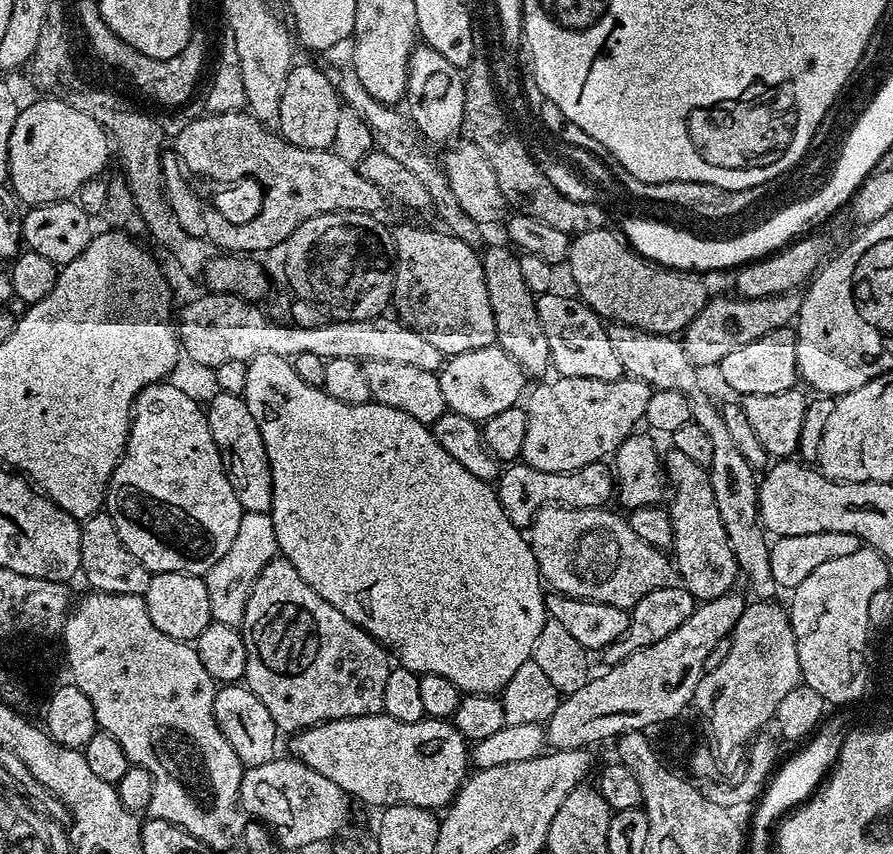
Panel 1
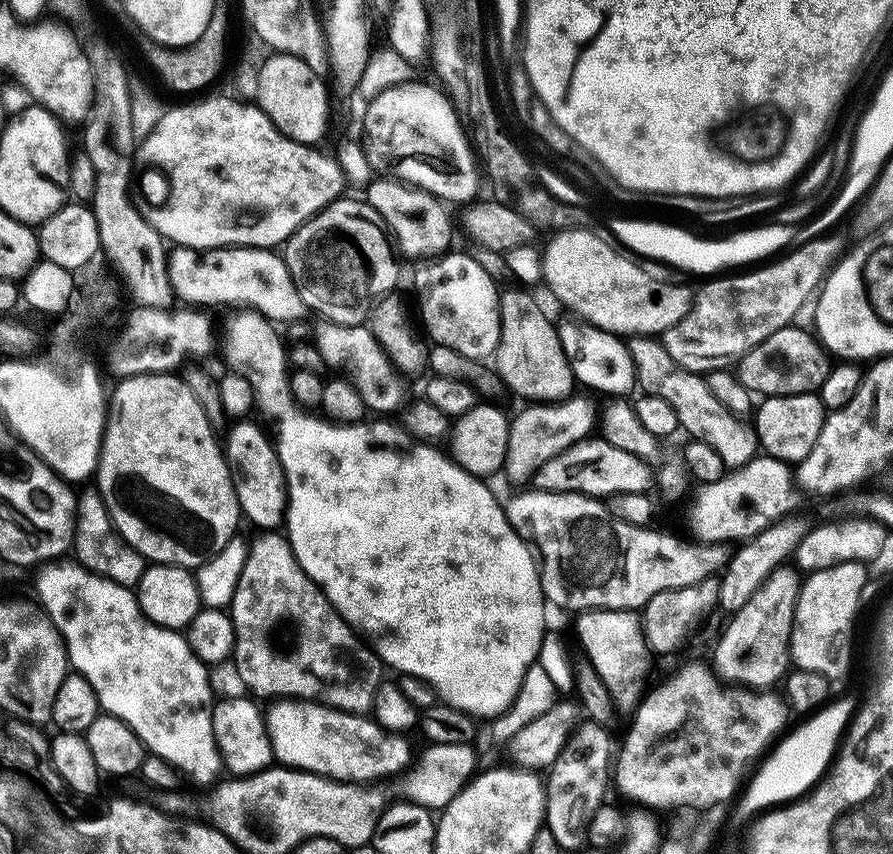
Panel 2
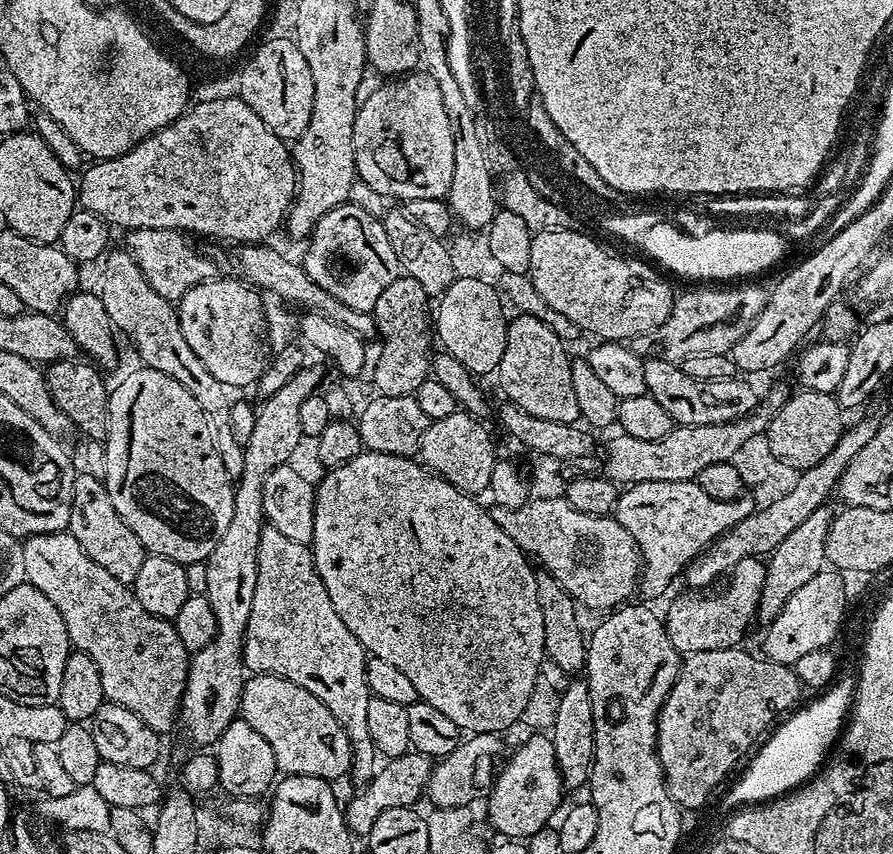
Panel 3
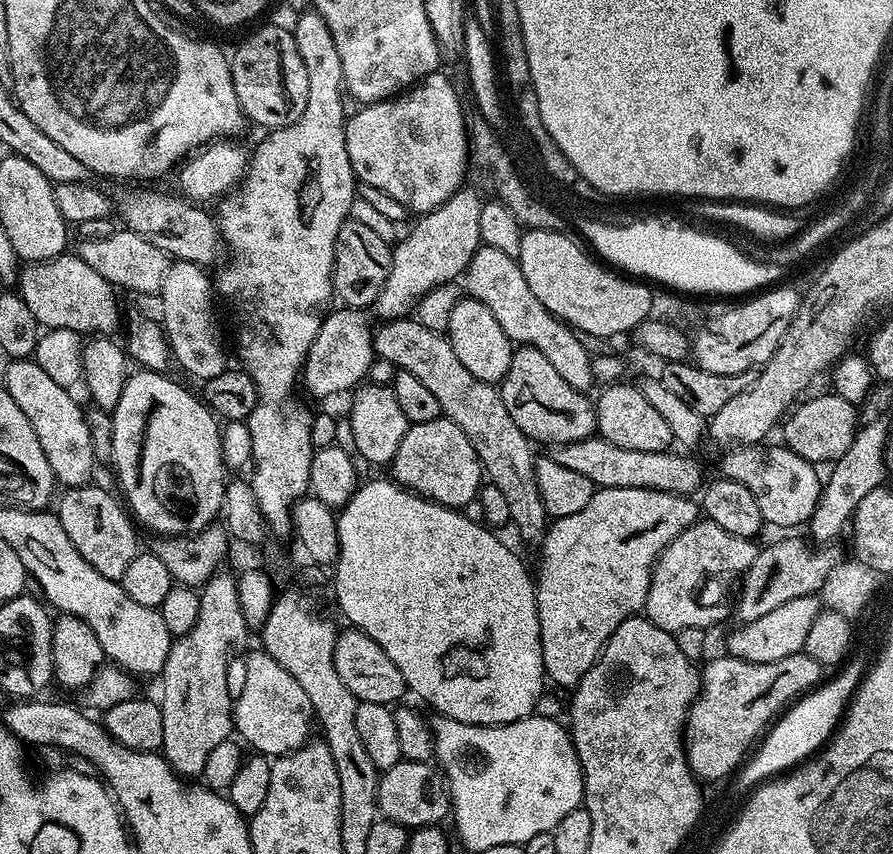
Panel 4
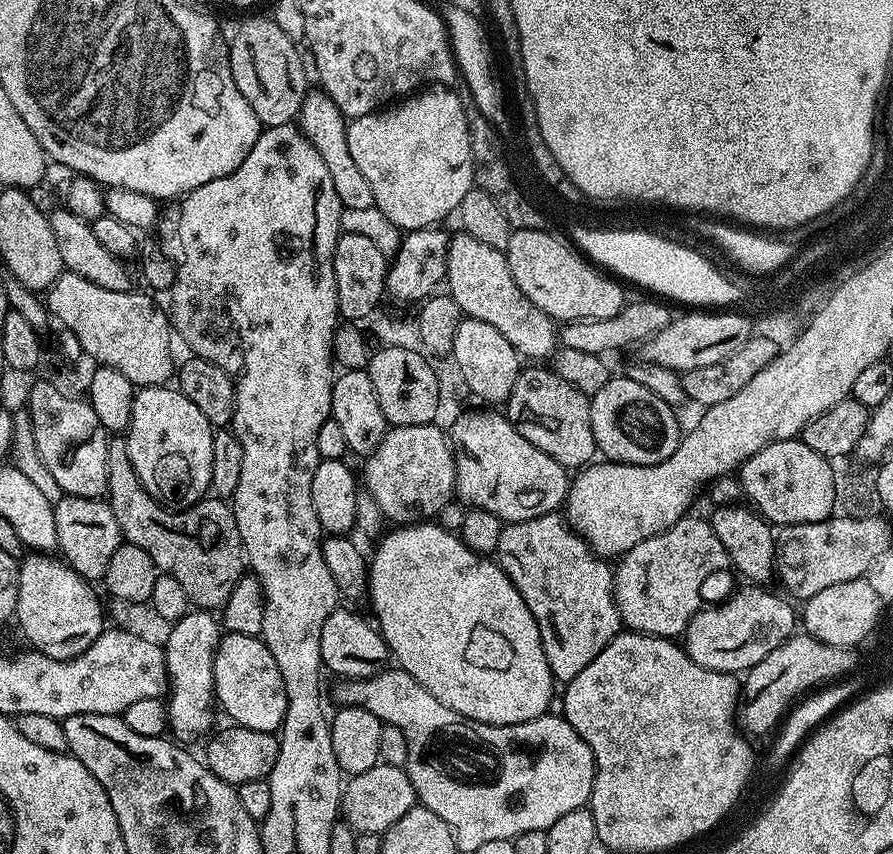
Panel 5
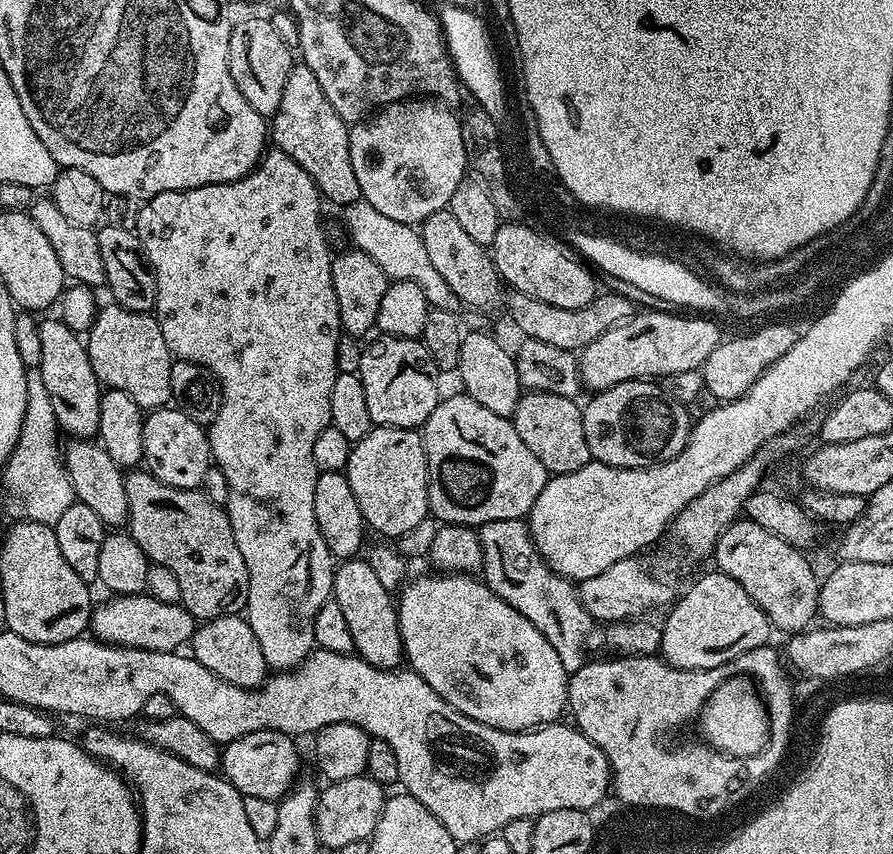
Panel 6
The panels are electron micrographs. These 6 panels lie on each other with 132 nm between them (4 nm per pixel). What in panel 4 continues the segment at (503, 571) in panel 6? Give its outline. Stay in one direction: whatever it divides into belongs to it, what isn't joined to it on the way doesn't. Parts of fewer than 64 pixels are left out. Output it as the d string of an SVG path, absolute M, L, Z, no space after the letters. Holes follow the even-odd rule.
M597 488L578 514L558 516L549 523L538 545L540 569L535 569L534 583L544 674L551 683L553 680L560 688L575 689L590 666L594 666L614 630L645 607L657 558L668 543L698 519L698 504L694 500L650 488Z

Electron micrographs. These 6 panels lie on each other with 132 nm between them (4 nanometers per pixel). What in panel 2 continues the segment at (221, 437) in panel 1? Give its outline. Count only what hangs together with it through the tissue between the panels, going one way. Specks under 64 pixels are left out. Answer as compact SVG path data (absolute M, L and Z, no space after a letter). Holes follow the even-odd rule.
M244 418L232 429L229 427L228 444L226 440L226 459L228 467L234 470L234 483L236 485L236 497L240 503L240 510L245 521L257 524L260 530L276 530L285 523L288 511L288 483L282 470L282 462L276 453L276 445L271 439L264 437L264 432L256 424L251 424L251 419Z

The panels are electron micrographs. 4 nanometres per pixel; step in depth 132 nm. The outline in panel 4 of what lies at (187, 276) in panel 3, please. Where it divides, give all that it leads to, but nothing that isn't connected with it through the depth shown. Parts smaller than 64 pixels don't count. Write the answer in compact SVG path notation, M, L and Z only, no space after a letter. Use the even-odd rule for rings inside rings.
M114 230L106 238L81 239L80 245L74 248L75 255L86 262L106 282L117 290L125 288L128 292L137 292L140 296L155 297L162 286L162 278L166 278L166 270L170 258L154 242L146 242L142 234L134 234L127 230Z

